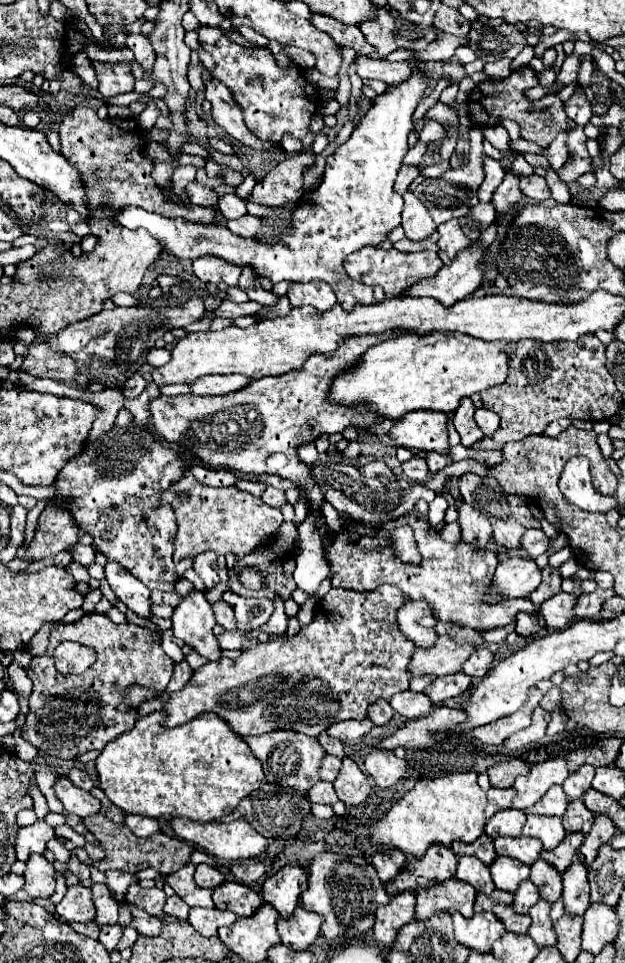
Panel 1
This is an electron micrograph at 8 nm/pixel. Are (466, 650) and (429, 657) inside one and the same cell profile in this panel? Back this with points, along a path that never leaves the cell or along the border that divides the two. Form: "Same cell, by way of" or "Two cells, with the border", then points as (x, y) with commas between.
Same cell, by way of (448, 656)

